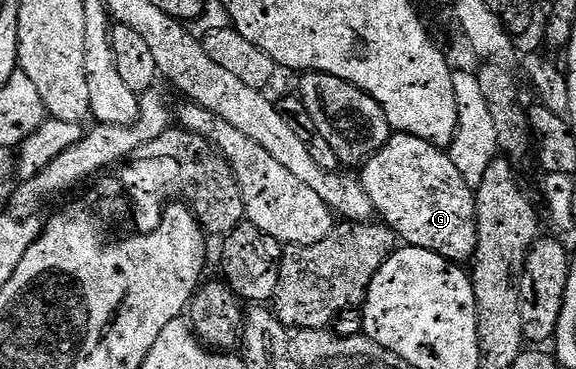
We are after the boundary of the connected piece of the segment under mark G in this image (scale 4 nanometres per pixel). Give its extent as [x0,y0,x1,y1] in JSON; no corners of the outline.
[362,134,477,262]

